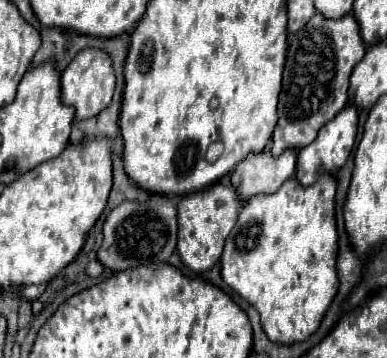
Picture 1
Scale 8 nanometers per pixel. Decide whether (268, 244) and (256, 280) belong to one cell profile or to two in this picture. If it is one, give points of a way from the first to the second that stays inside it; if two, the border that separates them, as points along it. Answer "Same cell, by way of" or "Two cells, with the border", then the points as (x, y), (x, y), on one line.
Same cell, by way of (252, 273)

